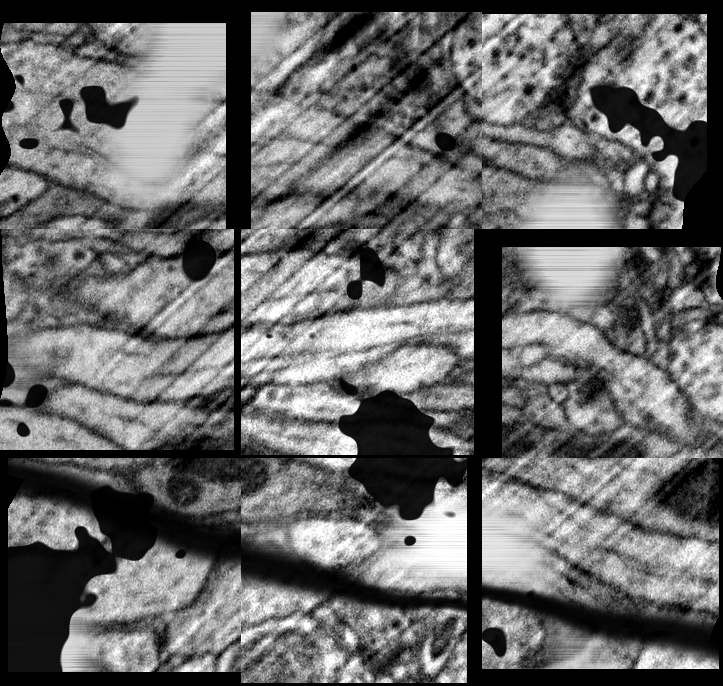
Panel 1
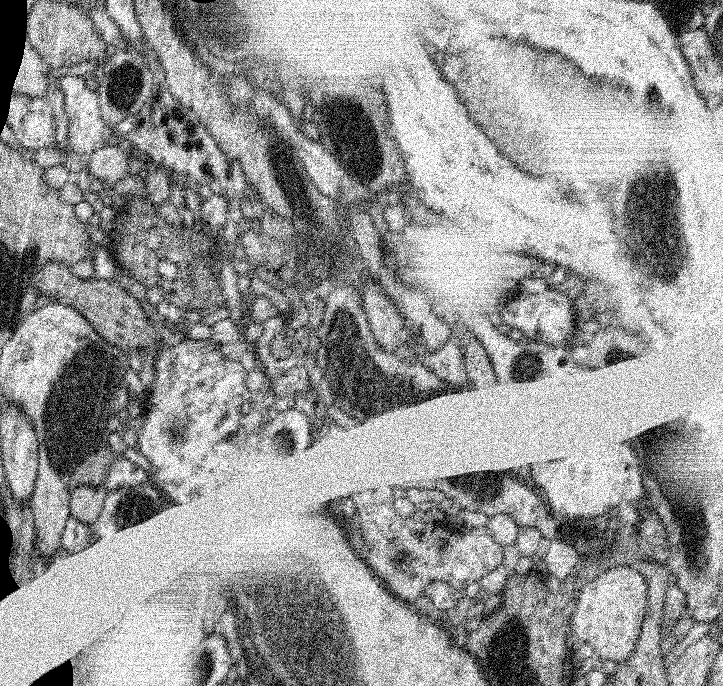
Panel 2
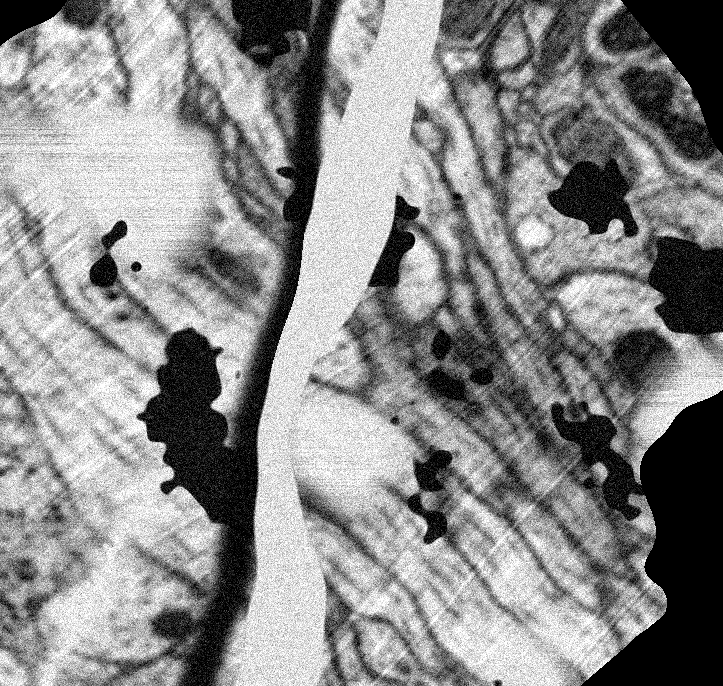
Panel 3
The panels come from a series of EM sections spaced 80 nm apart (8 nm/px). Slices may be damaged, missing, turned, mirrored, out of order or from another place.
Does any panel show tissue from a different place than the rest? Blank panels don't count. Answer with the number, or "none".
2

